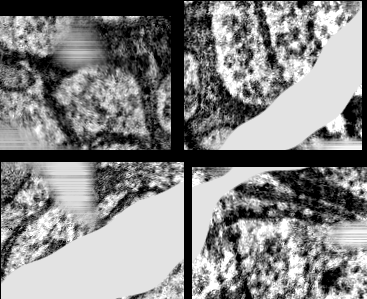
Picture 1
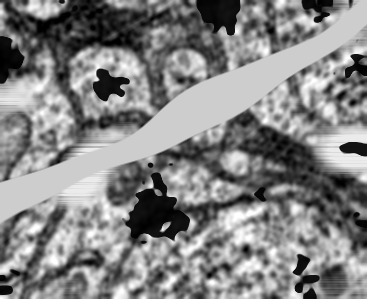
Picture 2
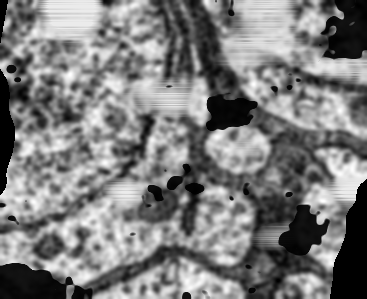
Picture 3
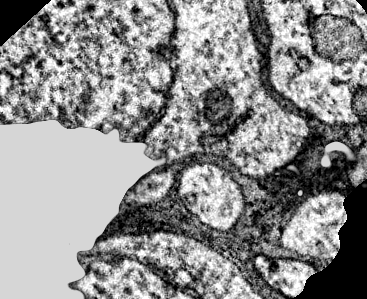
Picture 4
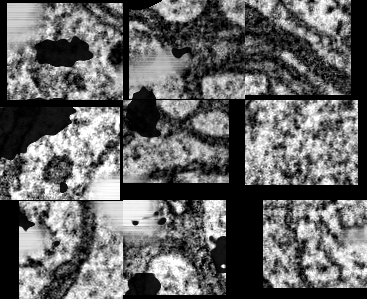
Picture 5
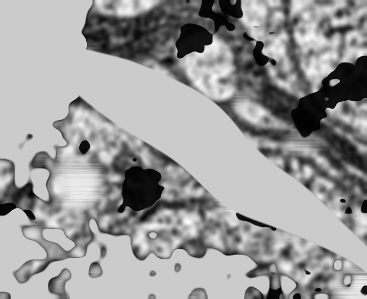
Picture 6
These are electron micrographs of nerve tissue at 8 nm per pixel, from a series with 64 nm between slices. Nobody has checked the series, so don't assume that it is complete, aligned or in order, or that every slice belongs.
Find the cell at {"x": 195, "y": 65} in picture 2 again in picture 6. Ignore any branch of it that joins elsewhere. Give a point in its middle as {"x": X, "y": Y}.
{"x": 206, "y": 59}

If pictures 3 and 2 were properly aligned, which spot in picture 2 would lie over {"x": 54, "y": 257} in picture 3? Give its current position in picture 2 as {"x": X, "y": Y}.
{"x": 67, "y": 281}

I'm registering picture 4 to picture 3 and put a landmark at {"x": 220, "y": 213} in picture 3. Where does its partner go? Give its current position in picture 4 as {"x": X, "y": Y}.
{"x": 256, "y": 147}

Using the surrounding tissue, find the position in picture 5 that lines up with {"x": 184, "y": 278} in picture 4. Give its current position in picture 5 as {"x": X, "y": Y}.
{"x": 286, "y": 241}

